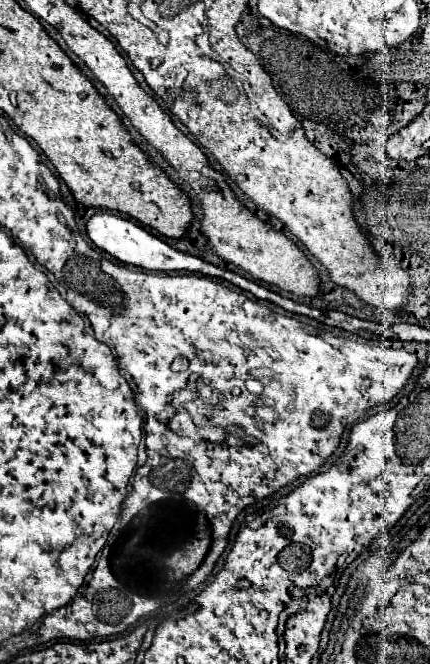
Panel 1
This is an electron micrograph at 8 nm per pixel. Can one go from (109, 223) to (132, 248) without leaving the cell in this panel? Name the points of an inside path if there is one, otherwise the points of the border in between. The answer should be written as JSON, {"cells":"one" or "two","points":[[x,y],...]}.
{"cells":"one","points":[[118,237]]}

